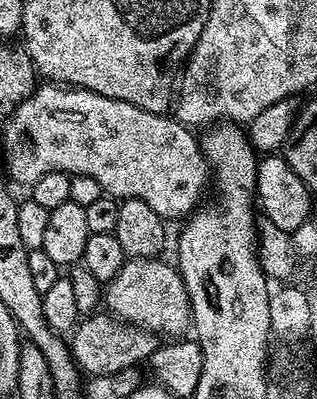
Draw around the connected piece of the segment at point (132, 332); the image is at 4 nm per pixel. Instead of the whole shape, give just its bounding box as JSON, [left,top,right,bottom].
[70,314,158,377]

